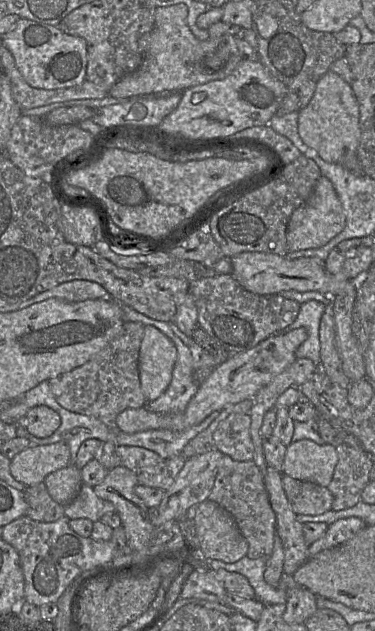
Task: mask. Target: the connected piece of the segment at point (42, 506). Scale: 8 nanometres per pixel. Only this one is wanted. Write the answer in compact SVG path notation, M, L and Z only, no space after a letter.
M44 482L26 487L23 495L27 503L25 516L34 521L49 523L65 515L65 507L51 498Z

